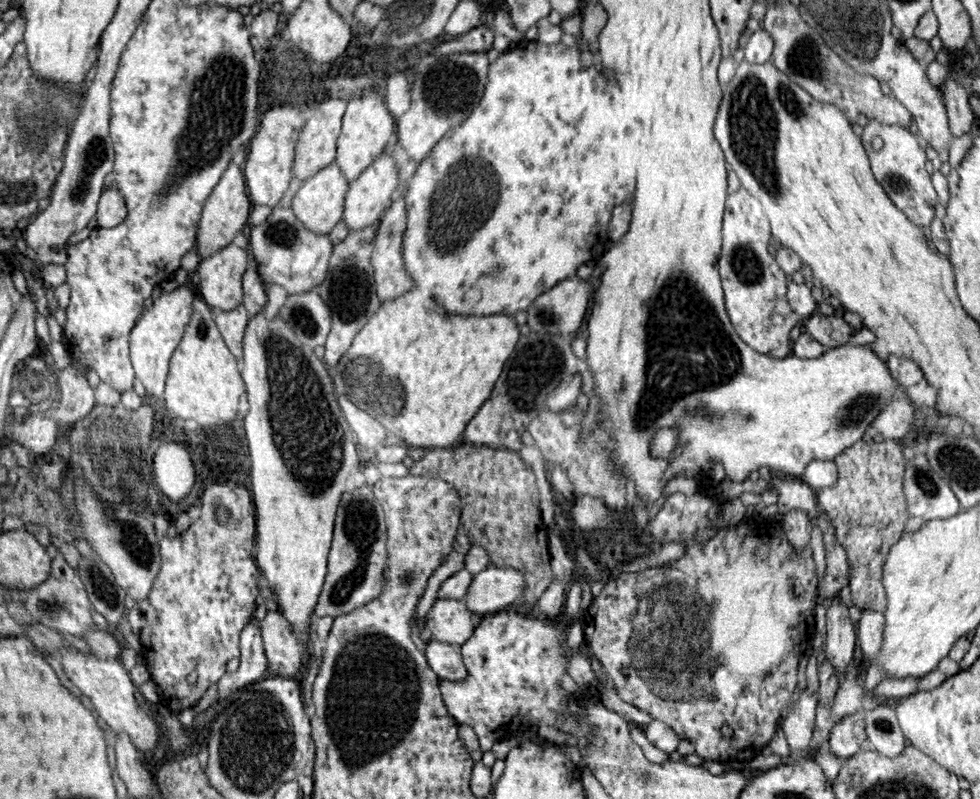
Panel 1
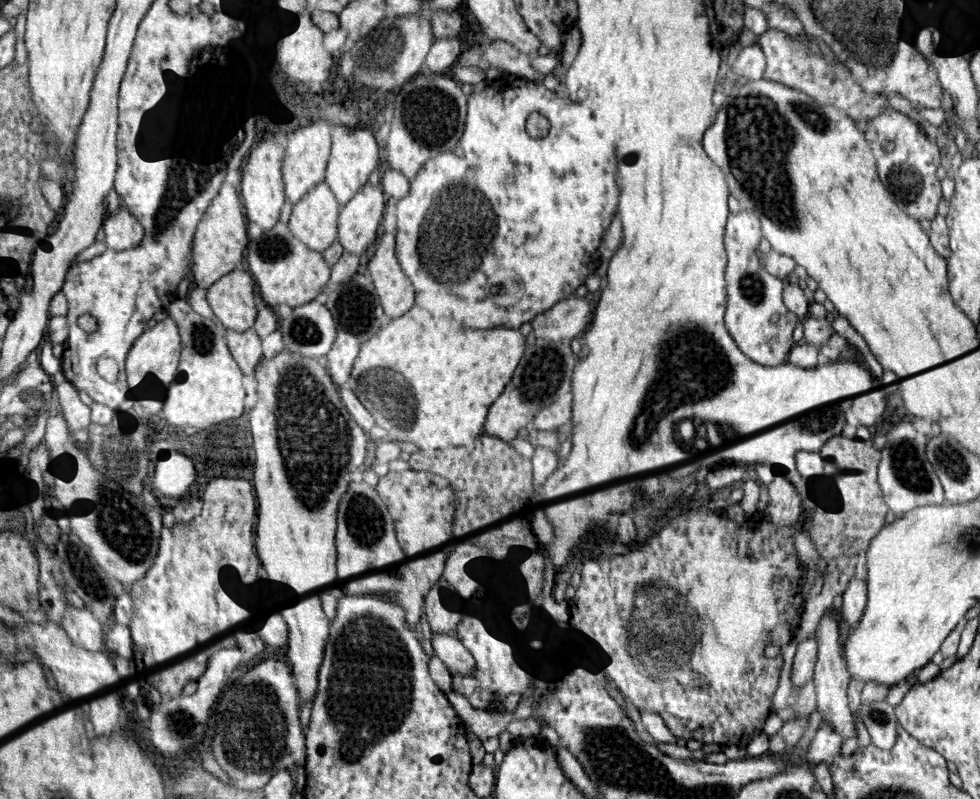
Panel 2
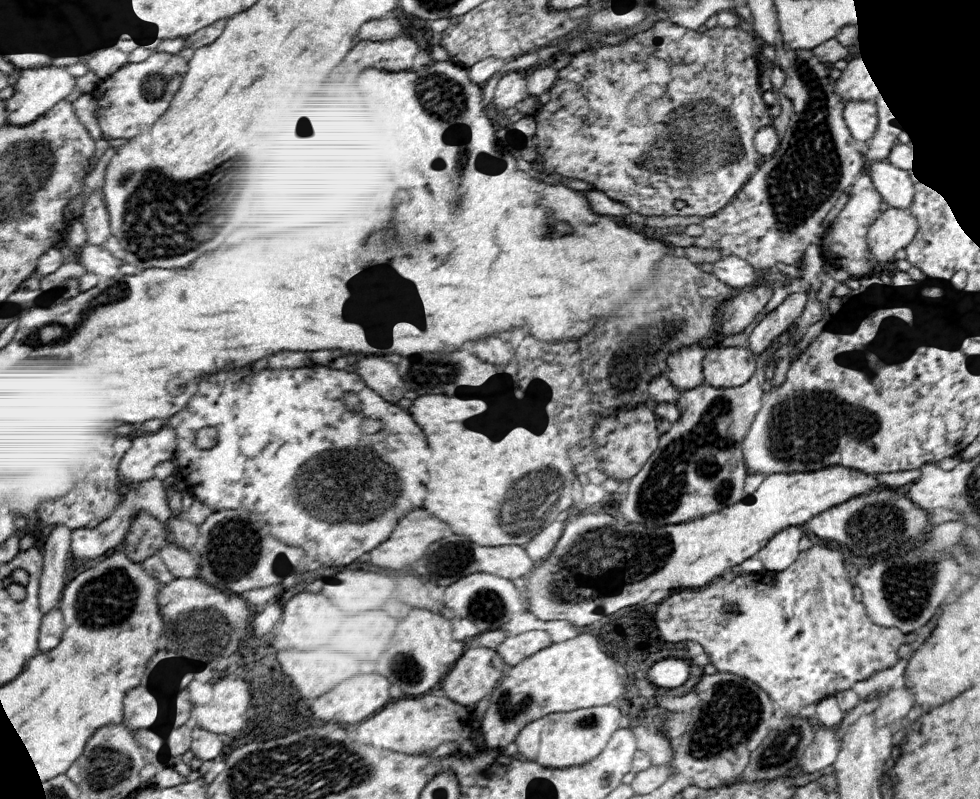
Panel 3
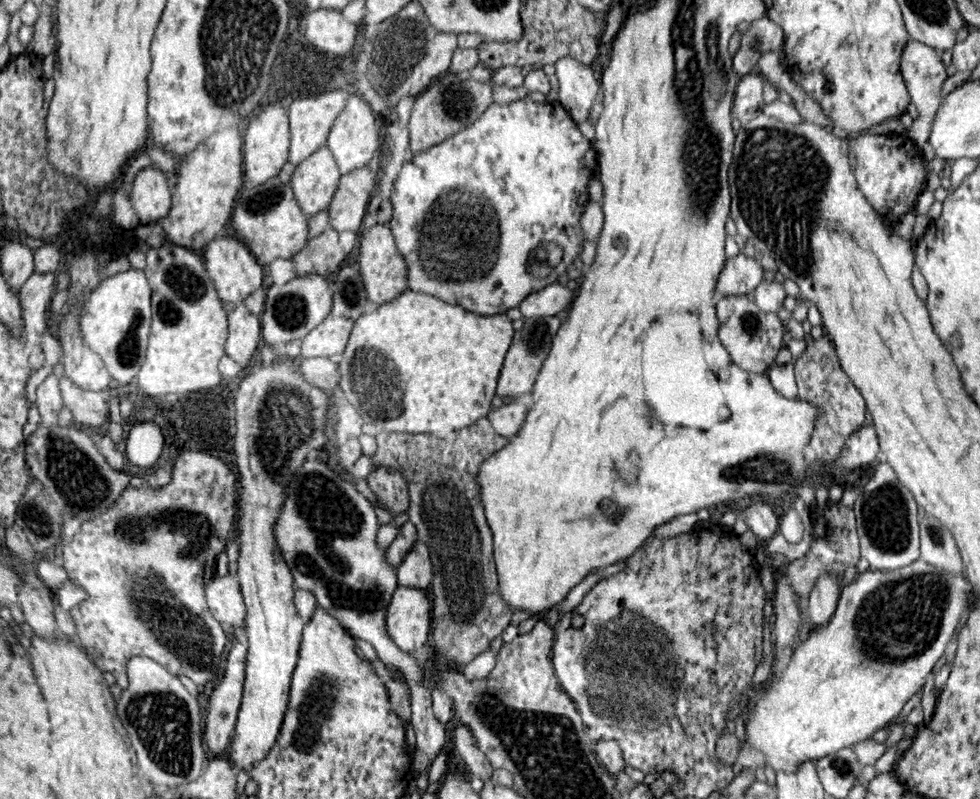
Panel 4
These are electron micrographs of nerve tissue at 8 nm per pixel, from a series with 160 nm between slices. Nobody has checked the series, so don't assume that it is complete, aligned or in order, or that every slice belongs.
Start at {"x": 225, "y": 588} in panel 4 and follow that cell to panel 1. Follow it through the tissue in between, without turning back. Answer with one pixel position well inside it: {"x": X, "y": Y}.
{"x": 285, "y": 657}

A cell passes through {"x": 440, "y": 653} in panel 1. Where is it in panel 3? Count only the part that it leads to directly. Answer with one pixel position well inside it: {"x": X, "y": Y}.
{"x": 771, "y": 325}

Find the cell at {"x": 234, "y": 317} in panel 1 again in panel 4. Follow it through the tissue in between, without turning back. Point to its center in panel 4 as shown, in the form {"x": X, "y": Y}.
{"x": 245, "y": 330}

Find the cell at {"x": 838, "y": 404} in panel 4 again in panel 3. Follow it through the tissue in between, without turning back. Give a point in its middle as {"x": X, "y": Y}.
{"x": 395, "y": 53}

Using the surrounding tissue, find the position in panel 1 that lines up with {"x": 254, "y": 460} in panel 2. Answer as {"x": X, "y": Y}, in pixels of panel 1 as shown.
{"x": 245, "y": 466}

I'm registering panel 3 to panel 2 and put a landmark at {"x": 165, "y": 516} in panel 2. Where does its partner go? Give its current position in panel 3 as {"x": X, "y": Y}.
{"x": 709, "y": 667}

